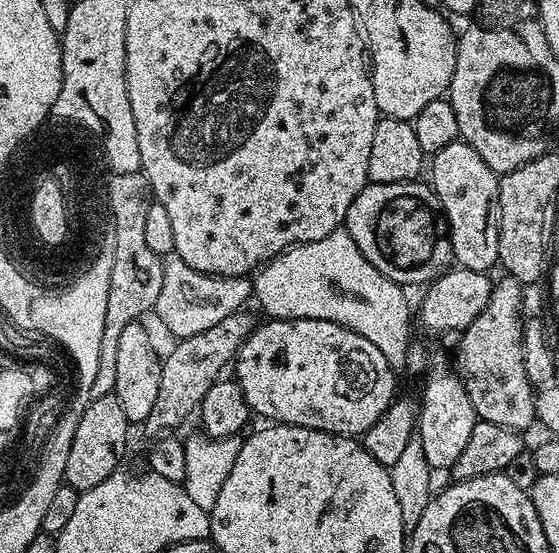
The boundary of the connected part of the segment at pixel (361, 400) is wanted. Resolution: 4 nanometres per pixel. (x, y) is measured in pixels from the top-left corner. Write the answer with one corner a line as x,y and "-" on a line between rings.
310,318
265,320
265,323
262,326
260,323
254,329
253,335
241,345
241,350
235,359
236,366
237,374
235,373
235,381
243,388
243,396
247,400
250,411
254,415
262,414
263,417
269,418
265,420
276,419
278,423
286,426
302,426
303,428
311,428
312,430
322,430
328,434
361,436
364,435
366,430
371,429
375,424
375,420
379,420
379,416
383,416
385,409
395,400
395,393
393,394
395,371
387,364
387,356
383,356
383,352
379,352
379,348
375,348
375,344
371,344
371,340
363,340
363,336
359,336
355,332
351,332
347,328
335,324
331,320
311,320

